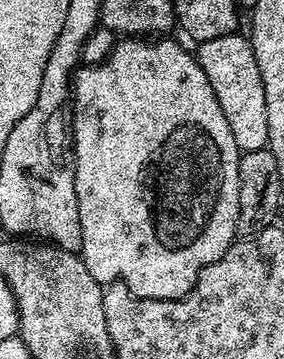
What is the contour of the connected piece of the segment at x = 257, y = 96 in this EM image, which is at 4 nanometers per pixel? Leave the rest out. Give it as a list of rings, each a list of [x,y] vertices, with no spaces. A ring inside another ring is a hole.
[[[241,33],[211,37],[211,41],[196,44],[195,54],[203,73],[207,73],[207,81],[211,81],[211,89],[215,89],[215,97],[219,97],[219,105],[227,117],[227,125],[231,128],[231,137],[235,137],[238,151],[244,153],[268,147],[267,93],[263,93],[259,61],[255,61],[253,46],[248,38]]]

